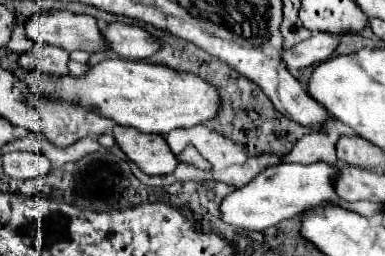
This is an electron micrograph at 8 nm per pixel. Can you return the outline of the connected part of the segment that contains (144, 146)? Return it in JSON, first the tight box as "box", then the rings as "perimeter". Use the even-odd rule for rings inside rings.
{"box":[113,126,179,176],"perimeter":[[[115,126],[113,136],[125,156],[135,162],[147,176],[171,174],[179,164],[161,136],[147,136],[137,132],[135,128],[125,126]]]}

